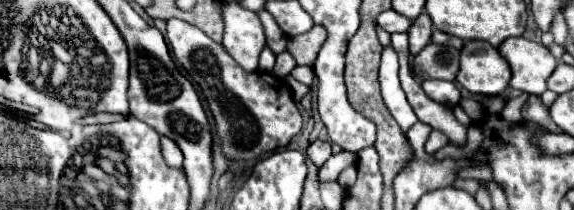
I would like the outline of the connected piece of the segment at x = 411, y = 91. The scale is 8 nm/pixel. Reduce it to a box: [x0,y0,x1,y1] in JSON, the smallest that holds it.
[391,34,467,146]

